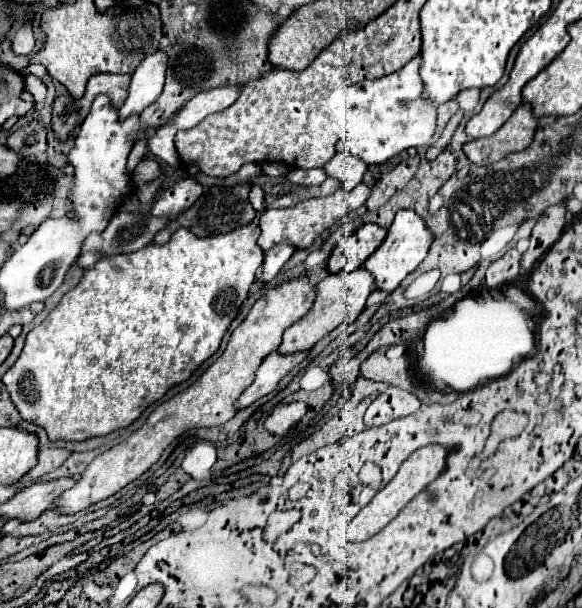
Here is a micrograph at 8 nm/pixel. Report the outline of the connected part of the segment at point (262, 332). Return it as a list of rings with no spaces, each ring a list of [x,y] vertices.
[[[302,274],[300,278],[288,280],[280,286],[274,286],[262,294],[262,298],[256,300],[244,322],[232,332],[228,348],[224,350],[222,358],[218,358],[188,390],[176,394],[174,398],[162,402],[148,418],[146,422],[130,434],[130,438],[106,452],[102,452],[94,462],[86,468],[84,474],[80,474],[80,480],[58,498],[54,508],[60,508],[64,514],[80,512],[116,492],[120,492],[126,484],[142,476],[164,452],[164,448],[192,428],[202,426],[220,426],[226,424],[236,414],[236,402],[238,396],[250,386],[254,380],[256,368],[262,364],[262,360],[274,352],[280,346],[284,330],[302,318],[308,308],[312,306],[312,300],[316,296],[316,286],[312,284],[308,274]]]

